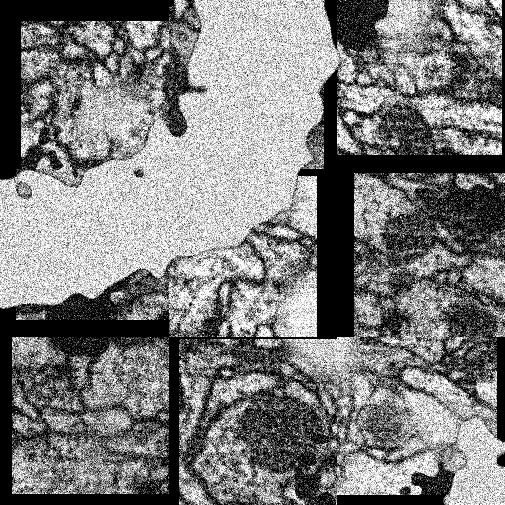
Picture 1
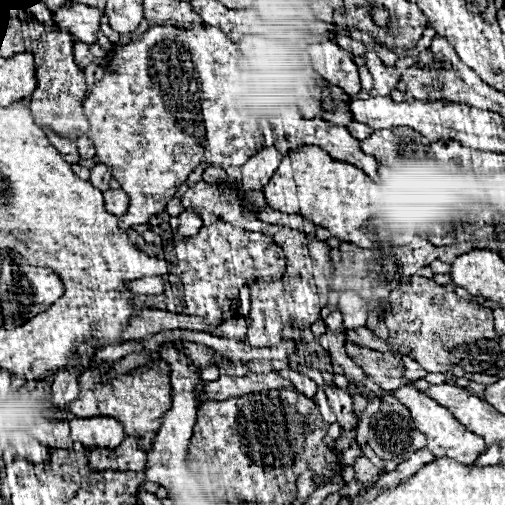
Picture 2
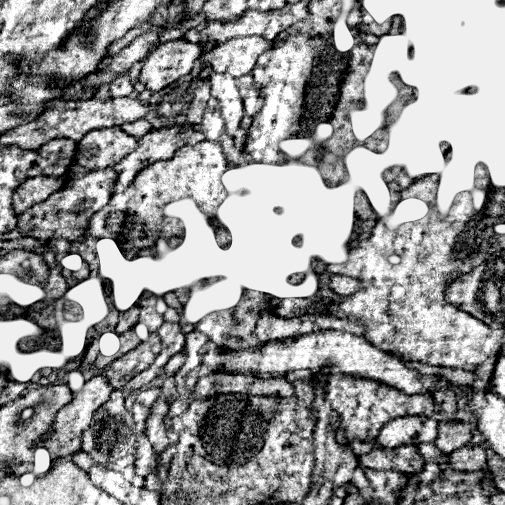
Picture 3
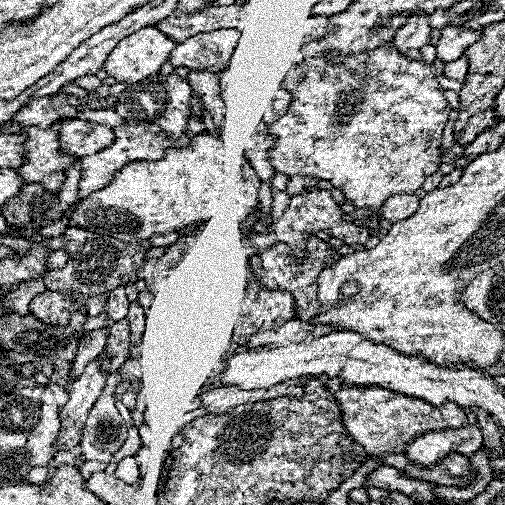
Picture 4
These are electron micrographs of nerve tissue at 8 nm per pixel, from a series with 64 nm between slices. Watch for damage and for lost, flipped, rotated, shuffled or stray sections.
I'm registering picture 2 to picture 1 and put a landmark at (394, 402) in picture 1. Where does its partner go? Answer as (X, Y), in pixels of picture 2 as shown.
(403, 412)

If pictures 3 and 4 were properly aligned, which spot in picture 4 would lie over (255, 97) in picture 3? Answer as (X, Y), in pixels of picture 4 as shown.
(275, 103)

